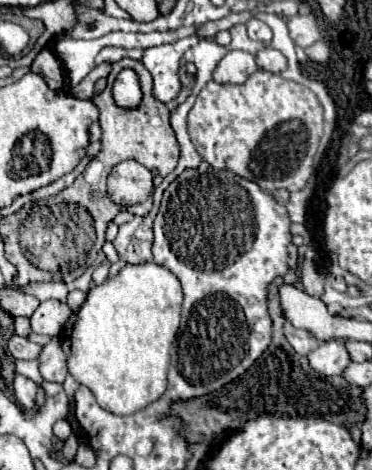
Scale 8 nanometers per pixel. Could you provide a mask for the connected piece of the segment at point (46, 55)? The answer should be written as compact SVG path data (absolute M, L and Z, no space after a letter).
M42 49L38 53L38 57L32 63L32 73L40 73L46 83L50 85L50 89L64 89L66 83L66 75L62 69L62 63L58 61L58 57L54 55L52 49Z

